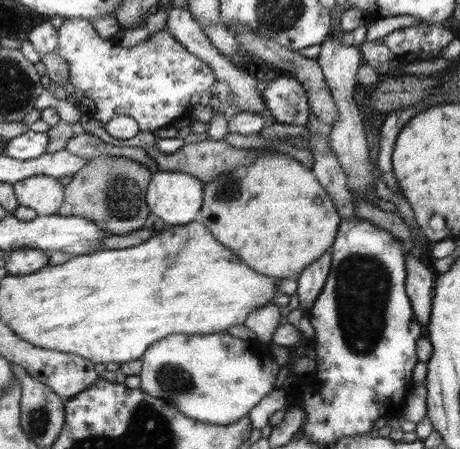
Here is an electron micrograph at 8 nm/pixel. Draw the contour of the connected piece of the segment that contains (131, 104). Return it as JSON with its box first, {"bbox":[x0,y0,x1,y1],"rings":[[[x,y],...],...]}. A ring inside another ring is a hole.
{"bbox":[56,18,218,132],"rings":[[[71,18],[65,20],[57,32],[59,36],[56,51],[69,65],[69,82],[74,85],[76,91],[83,91],[85,93],[85,97],[89,97],[92,101],[94,101],[96,108],[94,109],[94,114],[90,114],[89,116],[103,124],[110,122],[110,119],[116,118],[116,116],[129,116],[138,123],[140,131],[154,132],[155,130],[164,128],[164,125],[172,124],[172,121],[174,121],[176,117],[184,115],[188,109],[191,109],[190,97],[192,97],[194,93],[202,93],[202,91],[206,91],[208,87],[212,86],[213,83],[218,80],[214,71],[211,70],[211,67],[202,62],[201,59],[198,59],[198,56],[194,56],[192,52],[189,52],[184,44],[178,43],[178,41],[174,39],[174,36],[167,30],[166,25],[163,30],[152,34],[144,42],[136,45],[135,47],[129,48],[122,47],[119,43],[115,43],[112,39],[104,41],[104,39],[97,34],[96,30],[94,30],[92,23],[88,22],[86,19]]]}

